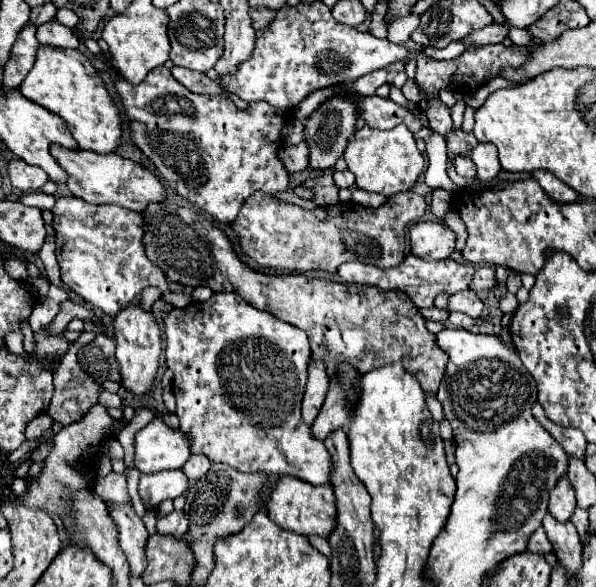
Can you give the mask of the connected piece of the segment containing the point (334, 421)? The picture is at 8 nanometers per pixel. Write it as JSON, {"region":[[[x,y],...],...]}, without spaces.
{"region":[[[342,365],[342,381],[330,381],[326,401],[320,415],[312,423],[312,433],[316,439],[324,441],[328,433],[350,423],[350,411],[346,411],[346,393],[350,393],[350,381],[354,381],[354,369],[346,369],[346,365]]]}

